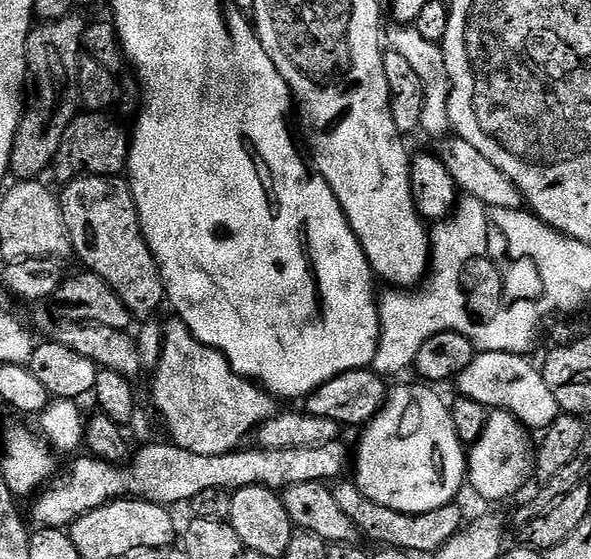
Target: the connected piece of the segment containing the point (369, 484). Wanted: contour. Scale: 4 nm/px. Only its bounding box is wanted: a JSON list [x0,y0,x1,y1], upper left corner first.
[353,384,469,516]

